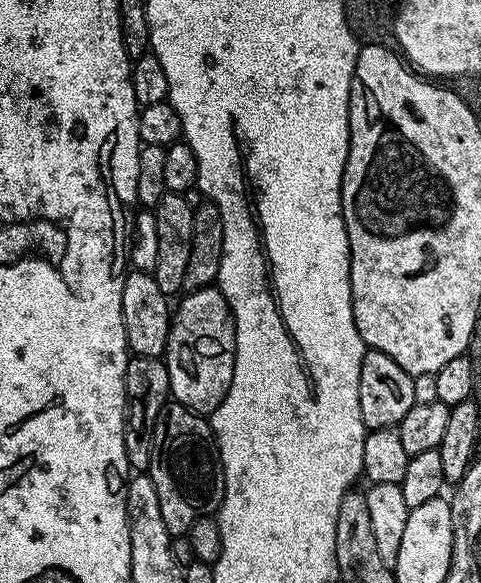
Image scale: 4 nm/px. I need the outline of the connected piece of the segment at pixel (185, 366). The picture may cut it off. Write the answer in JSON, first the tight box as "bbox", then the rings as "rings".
{"bbox":[163,285,236,416],"rings":[[[219,285],[187,291],[180,300],[174,306],[168,350],[163,357],[168,364],[170,394],[196,414],[208,416],[222,404],[234,376],[236,319]]]}

